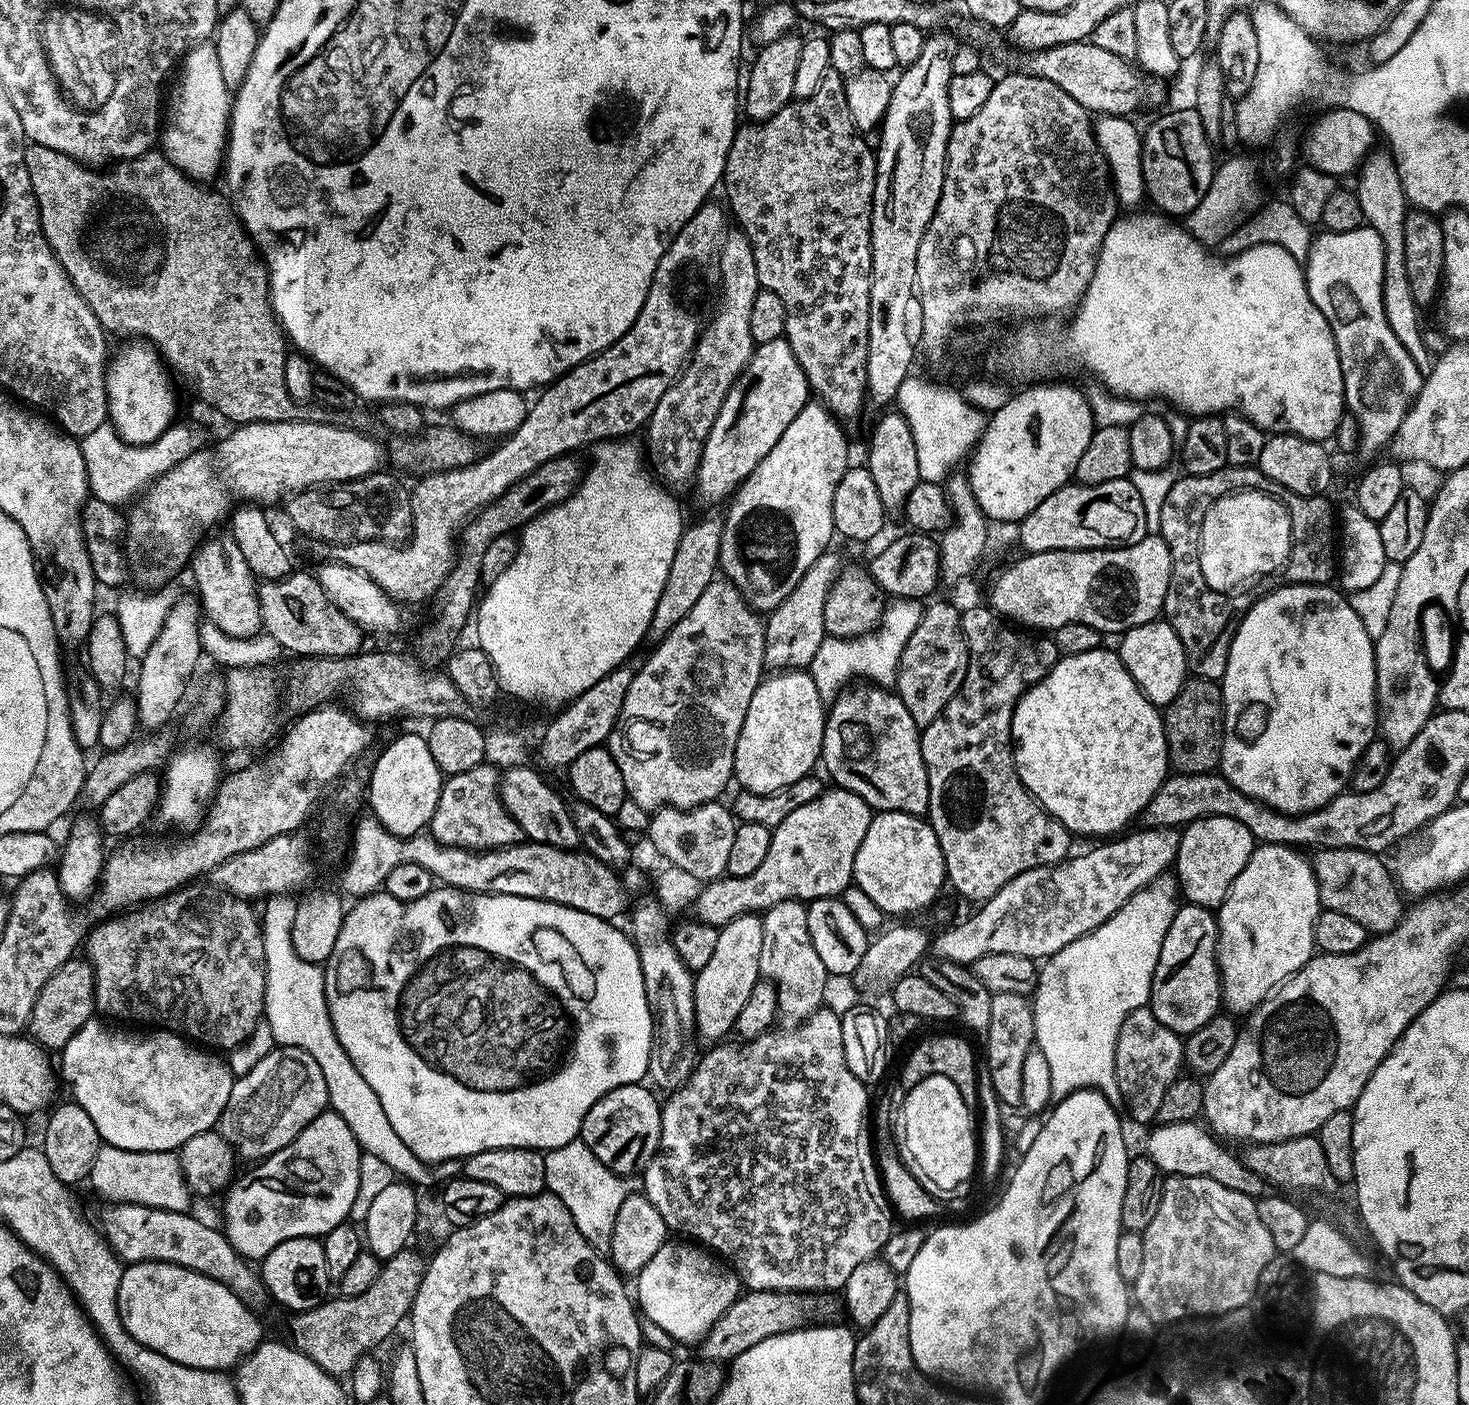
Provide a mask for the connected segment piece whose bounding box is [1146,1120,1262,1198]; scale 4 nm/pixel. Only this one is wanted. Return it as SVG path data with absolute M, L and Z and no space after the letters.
M1196 1120L1174 1122L1173 1124L1157 1123L1152 1130L1153 1132L1148 1136L1146 1154L1157 1164L1161 1172L1168 1176L1204 1175L1206 1178L1212 1178L1215 1182L1220 1182L1232 1190L1242 1191L1253 1198L1261 1195L1262 1189L1260 1189L1260 1186L1262 1186L1262 1179L1260 1173L1252 1172L1239 1155L1235 1156L1230 1149L1223 1148L1220 1145L1223 1143L1203 1123Z

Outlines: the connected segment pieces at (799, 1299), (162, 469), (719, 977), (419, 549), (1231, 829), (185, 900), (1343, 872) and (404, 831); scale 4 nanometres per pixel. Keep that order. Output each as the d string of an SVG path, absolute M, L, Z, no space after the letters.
M747 1291L723 1312L707 1334L699 1341L699 1357L719 1364L728 1364L756 1346L763 1338L774 1334L791 1332L796 1328L823 1321L830 1312L830 1304L817 1293Z
M105 422L102 426L98 426L93 433L84 436L80 440L80 449L82 450L83 461L86 463L87 482L91 497L96 500L104 501L107 504L123 505L122 502L131 501L137 491L143 491L148 484L152 483L162 474L169 472L178 462L182 462L184 458L188 458L190 454L196 451L203 451L208 446L208 442L212 438L211 430L202 424L180 424L173 423L171 427L166 429L162 435L152 443L148 444L130 444L117 434L116 429L111 423Z
M759 915L739 916L724 925L718 934L718 947L710 962L695 973L694 1010L696 1011L696 1030L699 1039L720 1042L727 1032L736 1026L742 1006L750 998L750 990L762 978L760 974L760 955L762 954L762 919Z
M705 202L698 211L690 218L690 222L686 222L686 226L682 226L682 230L678 230L678 234L670 242L670 246L666 250L666 254L662 254L662 258L658 262L658 266L654 270L654 278L652 279L652 285L648 291L648 297L646 302L642 306L642 310L638 314L638 318L630 326L630 330L626 334L622 334L622 338L618 338L609 348L597 354L597 356L591 356L589 360L584 360L577 366L572 368L565 376L561 376L559 380L553 380L551 384L547 385L539 393L540 396L535 401L531 401L526 418L522 422L522 426L518 426L518 430L507 437L492 453L481 455L470 466L462 466L461 468L455 468L454 470L446 470L445 472L435 472L429 476L421 476L415 481L416 489L411 489L410 495L412 498L412 534L408 537L407 541L397 546L395 543L386 540L353 540L347 544L339 546L329 547L327 550L329 561L345 564L346 566L354 566L354 570L362 570L362 574L366 574L372 581L386 593L390 599L397 602L405 602L406 600L410 604L416 604L419 600L435 597L436 591L442 586L442 582L446 582L446 578L452 573L452 568L456 564L456 557L458 555L458 537L461 532L464 531L464 525L476 515L477 512L487 508L501 496L506 494L506 490L510 490L510 486L514 486L519 480L525 480L531 472L538 467L539 464L545 464L551 460L555 460L557 456L566 456L575 453L576 448L587 449L589 446L595 445L597 442L607 441L609 438L624 438L632 432L635 428L643 429L647 425L649 418L652 416L654 406L658 406L658 398L662 398L662 394L666 394L666 390L671 384L676 381L676 377L684 371L685 364L688 363L688 357L692 355L692 350L696 346L697 340L700 339L700 333L706 323L706 315L704 316L704 299L708 295L713 295L714 285L718 280L718 241L725 235L726 227L724 228L724 212L726 216L726 208L723 203L712 204L713 202Z
M1207 816L1187 825L1180 832L1180 845L1174 865L1174 875L1183 899L1203 908L1219 909L1228 896L1234 878L1238 878L1246 862L1250 862L1253 847L1250 830L1246 830L1246 826L1234 818Z
M177 890L163 898L157 899L155 902L149 903L147 906L139 907L137 910L129 911L127 914L117 915L115 918L105 919L103 922L97 923L96 928L92 933L87 933L86 942L88 938L88 952L86 952L86 958L92 964L92 969L94 970L94 978L92 981L96 984L96 1012L102 1014L105 1012L108 1016L137 1016L140 1020L145 1020L145 1025L148 1026L163 1026L165 1029L171 1030L200 1046L207 1046L212 1050L224 1050L220 1048L236 1048L252 1031L256 1028L256 1023L261 1023L262 1017L264 1015L264 995L266 994L266 954L264 953L264 936L260 933L261 921L258 919L258 912L256 912L251 903L246 900L240 899L239 896L230 896L225 894L223 891L216 890L213 891L213 896L208 892L200 892L195 896L194 893L188 892L192 890Z
M1321 848L1311 857L1321 905L1338 910L1338 914L1350 914L1369 934L1392 932L1406 911L1405 897L1393 873L1380 860L1383 859L1377 853L1357 848Z
M423 735L420 736L400 736L393 744L388 744L384 748L384 753L376 760L376 765L372 768L372 777L366 784L366 800L371 815L375 816L377 822L390 830L390 834L395 836L415 836L423 833L429 827L434 818L434 806L438 806L440 797L440 785L442 783L442 773L430 755L430 746Z

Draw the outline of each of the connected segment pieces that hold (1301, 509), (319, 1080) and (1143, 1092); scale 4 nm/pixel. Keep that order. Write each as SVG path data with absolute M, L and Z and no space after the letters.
M1327 495L1294 496L1286 500L1292 523L1292 552L1282 569L1286 584L1328 584L1338 572L1337 509L1332 509Z
M279 1046L273 1049L273 1052L266 1053L245 1076L237 1075L233 1079L230 1102L226 1102L220 1115L218 1131L235 1148L241 1161L259 1162L274 1155L290 1142L294 1142L301 1130L310 1126L310 1122L314 1122L314 1118L318 1118L329 1107L326 1078L322 1078L322 1069L318 1067L318 1062L314 1062L314 1058L306 1054L306 1050Z
M1145 1006L1134 1010L1122 1022L1122 1030L1118 1032L1116 1043L1116 1081L1123 1107L1128 1107L1129 1114L1138 1123L1151 1125L1157 1119L1166 1090L1169 1090L1170 1084L1181 1075L1180 1068L1184 1067L1184 1040L1174 1030L1170 1030L1170 1026L1162 1026L1162 1022L1154 1018L1151 1007Z

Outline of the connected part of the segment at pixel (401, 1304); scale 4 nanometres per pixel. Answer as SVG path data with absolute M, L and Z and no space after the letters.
M407 1246L383 1261L378 1278L374 1278L374 1283L367 1290L362 1290L362 1294L337 1295L308 1312L295 1313L288 1324L294 1347L306 1354L306 1358L316 1363L327 1376L347 1377L358 1358L376 1350L372 1348L378 1347L403 1320L405 1323L409 1319L426 1267L425 1257L420 1257L412 1248Z

